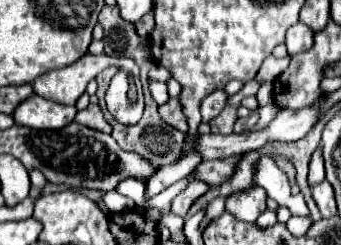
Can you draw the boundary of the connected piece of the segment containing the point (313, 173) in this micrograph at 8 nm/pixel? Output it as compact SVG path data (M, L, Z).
M317 148L317 152L313 152L311 162L309 162L309 176L307 176L309 184L315 186L317 182L325 180L325 170L323 170L323 154L321 148Z

